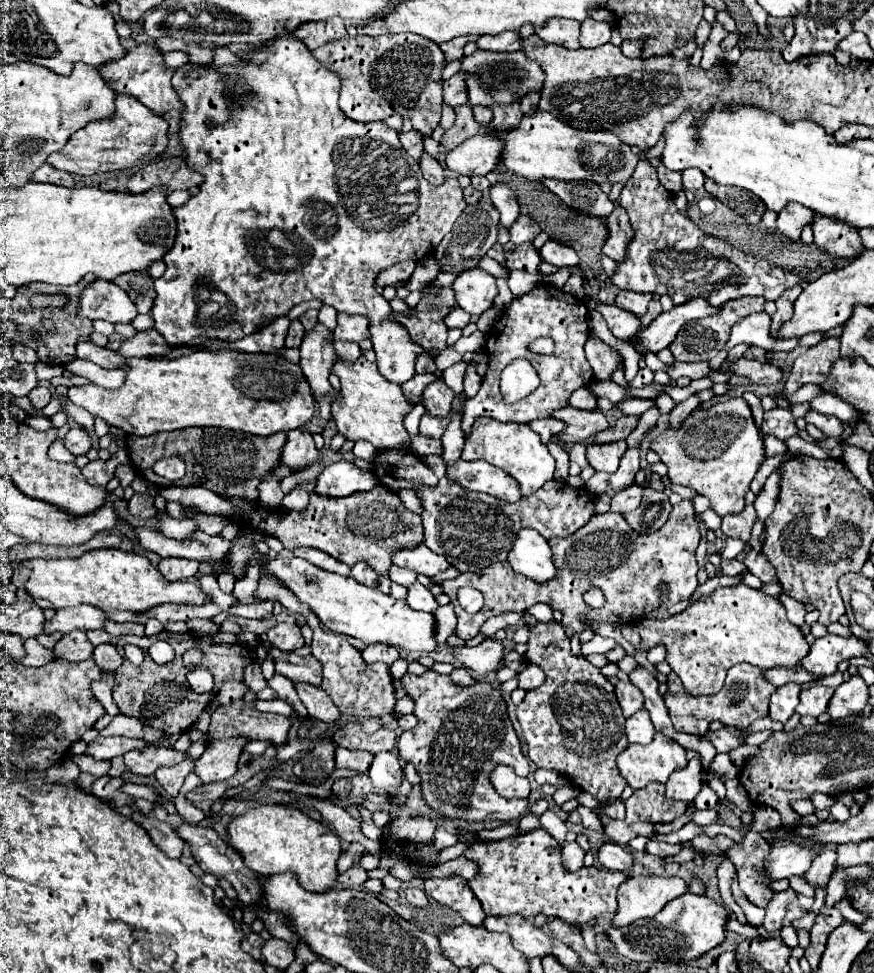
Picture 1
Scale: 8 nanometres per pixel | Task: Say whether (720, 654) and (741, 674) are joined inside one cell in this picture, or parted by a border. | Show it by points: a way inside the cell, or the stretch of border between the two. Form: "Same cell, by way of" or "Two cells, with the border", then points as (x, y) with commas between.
Two cells, with the border (673, 671), (681, 679), (685, 690), (689, 694), (698, 697), (720, 692), (723, 689), (727, 672), (731, 669), (731, 666), (747, 663), (764, 671)

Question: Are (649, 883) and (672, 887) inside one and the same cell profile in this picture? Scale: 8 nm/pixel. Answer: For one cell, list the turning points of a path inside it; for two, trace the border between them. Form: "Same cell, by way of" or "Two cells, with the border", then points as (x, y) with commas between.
Same cell, by way of (660, 885)

